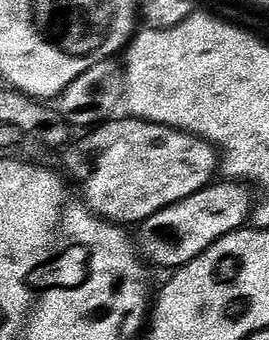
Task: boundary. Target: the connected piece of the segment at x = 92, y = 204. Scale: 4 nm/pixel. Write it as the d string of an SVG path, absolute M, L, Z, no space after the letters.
M133 116L125 117L107 120L97 128L83 133L86 135L79 142L71 141L62 154L66 154L62 158L66 165L65 177L73 183L76 190L78 185L77 193L81 201L95 214L115 224L141 224L156 212L200 192L215 181L220 170L220 154L211 142L197 138L195 134L187 134L185 130L174 130L155 122L141 122Z

